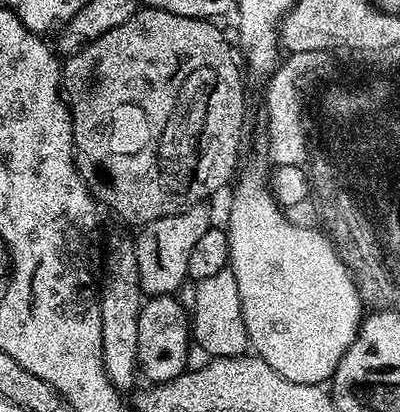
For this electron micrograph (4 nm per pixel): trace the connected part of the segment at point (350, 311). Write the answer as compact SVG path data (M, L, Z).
M241 174L234 183L236 192L233 193L232 204L228 207L226 230L228 240L230 241L228 267L234 273L234 281L238 281L238 301L242 301L242 321L246 325L246 333L248 334L251 350L255 352L259 359L266 361L266 365L270 365L270 369L274 369L274 373L286 377L286 381L294 381L302 385L327 384L338 369L338 361L342 361L346 349L350 349L350 345L356 340L356 334L359 333L361 322L366 315L365 303L360 299L356 282L347 265L339 259L335 245L331 242L329 236L325 234L323 230L317 229L315 226L303 228L301 226L292 225L290 221L287 220L285 208L281 207L280 204L276 202L276 198L273 197L272 188L266 182L265 176L263 179L260 175L242 175L243 174Z

